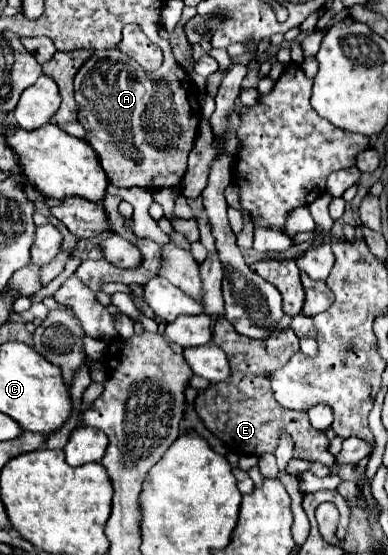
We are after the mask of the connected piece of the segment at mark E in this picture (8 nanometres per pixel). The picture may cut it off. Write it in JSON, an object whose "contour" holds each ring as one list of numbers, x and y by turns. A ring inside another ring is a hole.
{"contour":[[223,317,213,327,213,341,227,353,231,365,231,377,221,383,213,383,209,389,199,391,195,399,195,409,205,423,205,427,219,437,225,447,243,453,261,457,261,453,273,453,279,441,279,433,287,431,293,441,293,457,303,457,309,461,319,461,327,467,337,465,337,459,329,453,329,439,323,431,311,427,307,411,291,411,281,407,273,399,273,391,269,385,269,375,275,369,281,369,295,351,299,351,299,339,295,333,287,328,285,333,275,335,271,333,267,339,249,339,239,335],[223,415,223,417,217,417]]}

